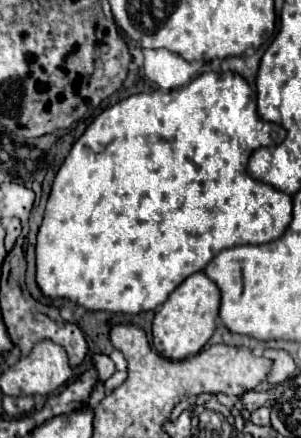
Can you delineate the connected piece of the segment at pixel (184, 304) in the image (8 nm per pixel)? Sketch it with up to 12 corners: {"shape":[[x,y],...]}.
{"shape":[[194,273],[156,311],[154,349],[196,355],[214,335],[220,289]]}

